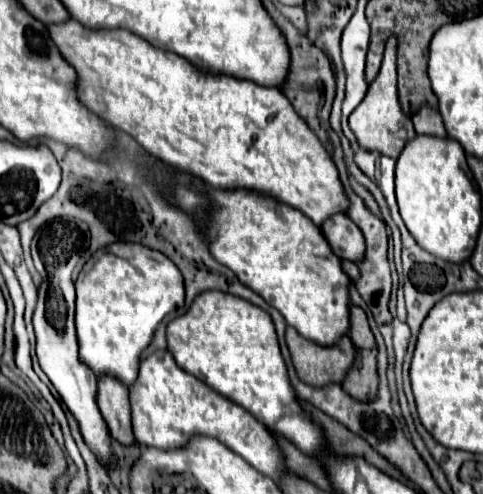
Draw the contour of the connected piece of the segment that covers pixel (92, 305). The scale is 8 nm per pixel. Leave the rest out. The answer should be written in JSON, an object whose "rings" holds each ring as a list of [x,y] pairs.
{"rings":[[[113,242],[105,248],[99,248],[83,266],[75,280],[77,288],[77,338],[79,338],[79,354],[85,364],[93,368],[97,376],[111,374],[119,378],[125,386],[131,386],[137,378],[139,356],[149,346],[157,324],[173,310],[181,308],[185,302],[183,276],[177,266],[161,252],[153,252],[141,244],[125,244]]]}

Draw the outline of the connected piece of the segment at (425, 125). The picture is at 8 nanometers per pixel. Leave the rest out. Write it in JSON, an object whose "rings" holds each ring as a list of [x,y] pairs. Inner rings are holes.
{"rings":[[[423,104],[421,110],[413,114],[413,124],[417,134],[429,134],[429,136],[441,136],[441,138],[447,136],[439,110],[431,108],[429,104]]]}

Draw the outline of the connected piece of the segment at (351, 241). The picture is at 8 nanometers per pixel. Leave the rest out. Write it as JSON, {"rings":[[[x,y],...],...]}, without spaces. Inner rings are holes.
{"rings":[[[337,214],[337,216],[329,218],[321,230],[323,230],[329,246],[333,248],[333,252],[337,252],[339,258],[351,260],[357,264],[357,260],[361,260],[361,256],[365,256],[365,238],[363,238],[361,230],[357,228],[357,224],[353,224],[353,220],[349,220],[349,216]]]}

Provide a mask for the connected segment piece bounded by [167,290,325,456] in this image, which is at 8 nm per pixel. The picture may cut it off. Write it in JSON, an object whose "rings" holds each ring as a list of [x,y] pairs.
{"rings":[[[203,292],[183,316],[167,324],[167,350],[183,370],[249,410],[269,430],[297,444],[301,452],[313,456],[323,452],[321,428],[301,410],[297,394],[289,384],[273,320],[259,306],[233,294]]]}

